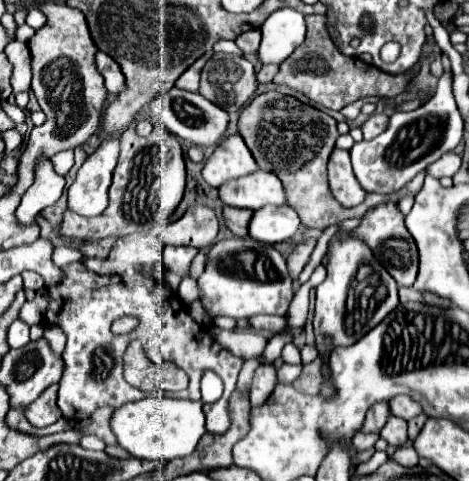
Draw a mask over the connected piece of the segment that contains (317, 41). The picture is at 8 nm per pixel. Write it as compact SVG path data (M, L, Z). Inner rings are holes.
M306 16L306 40L304 44L296 50L296 54L292 54L292 58L288 58L288 62L284 62L278 70L278 74L272 80L278 86L288 86L300 94L304 94L306 98L322 104L324 108L330 110L342 110L344 106L348 106L350 102L356 102L360 98L396 98L398 94L402 94L406 90L406 74L386 74L382 70L378 70L372 64L366 64L358 58L346 58L344 54L340 54L334 46L334 42L330 40L328 32L326 32L326 18L324 16Z

